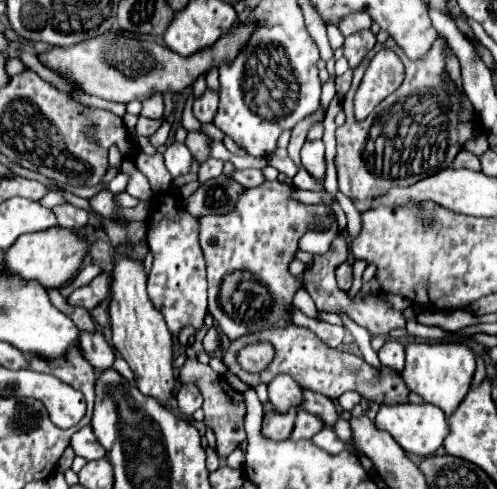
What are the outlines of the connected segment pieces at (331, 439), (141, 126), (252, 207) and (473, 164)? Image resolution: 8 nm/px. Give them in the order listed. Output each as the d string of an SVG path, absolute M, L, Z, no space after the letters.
M326 426L312 438L312 442L314 442L318 448L322 448L322 450L326 450L326 452L330 452L330 454L338 454L338 452L344 450L344 444L338 440L336 432L334 432L332 428L326 428Z
M139 116L137 124L135 126L135 132L137 136L151 136L163 123L164 118L160 120L149 120L149 118Z
M264 182L254 188L246 188L236 202L236 208L224 216L200 217L200 246L204 254L208 282L208 310L218 320L218 326L232 340L248 332L258 332L272 326L288 326L288 310L292 296L302 282L288 272L288 264L300 250L298 242L306 232L328 232L336 214L324 204L304 204L292 198L296 188L288 188L282 182Z
M458 152L458 156L456 156L456 160L454 160L454 164L452 164L452 168L468 168L468 170L480 170L480 160L478 160L478 156L474 156L474 154L470 154L470 152Z

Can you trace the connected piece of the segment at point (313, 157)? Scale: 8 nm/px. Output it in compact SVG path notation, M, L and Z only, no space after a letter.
M306 140L302 146L302 166L314 178L324 178L326 162L324 162L324 142L322 140Z

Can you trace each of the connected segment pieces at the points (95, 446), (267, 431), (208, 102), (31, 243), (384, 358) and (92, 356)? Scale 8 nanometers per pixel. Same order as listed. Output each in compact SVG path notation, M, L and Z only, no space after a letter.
M84 426L82 430L78 430L78 432L72 436L70 446L74 448L76 456L82 456L82 458L86 458L86 460L100 460L100 458L106 454L104 448L96 442L90 426Z
M268 410L264 414L264 424L262 424L262 434L268 440L286 440L294 428L294 418L296 410L290 410L288 414L280 414L276 410Z
M206 90L202 98L194 100L194 116L202 122L202 124L208 124L208 122L214 122L214 116L216 116L216 108L218 108L218 94Z
M56 226L42 232L20 236L16 244L12 244L6 250L6 268L10 272L18 272L26 280L38 280L42 286L60 288L70 280L74 280L74 276L82 268L86 254L88 254L88 240L84 236L78 236L76 230Z
M388 340L380 350L378 350L378 358L382 362L382 366L394 370L394 372L402 372L404 368L404 346L400 342Z
M80 332L80 346L84 348L84 358L98 370L110 368L116 360L114 350L110 344L104 340L102 332Z

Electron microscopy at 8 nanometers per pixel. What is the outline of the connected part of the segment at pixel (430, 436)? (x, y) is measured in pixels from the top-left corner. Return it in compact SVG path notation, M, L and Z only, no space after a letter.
M382 404L376 416L376 426L386 430L404 448L406 454L416 456L434 454L442 446L442 440L448 436L448 422L444 412L432 404Z

